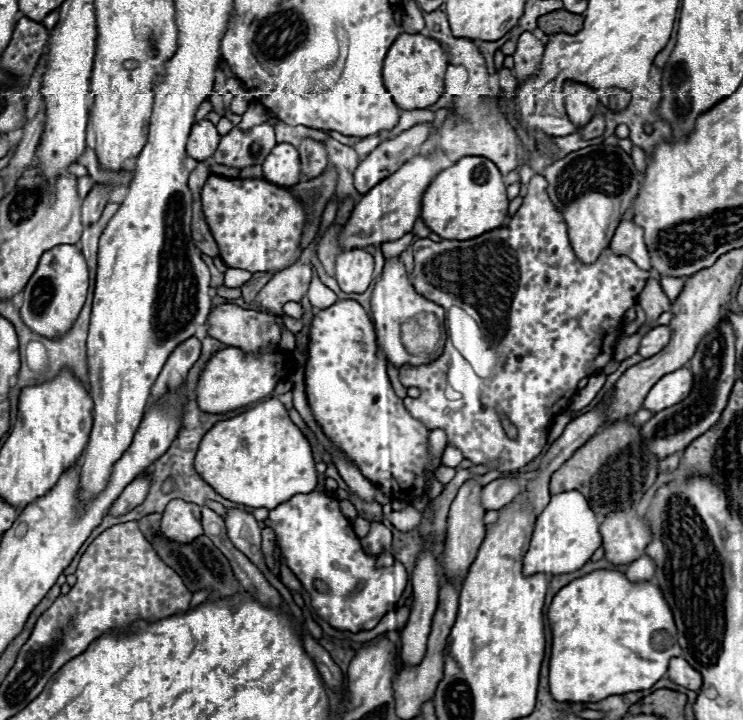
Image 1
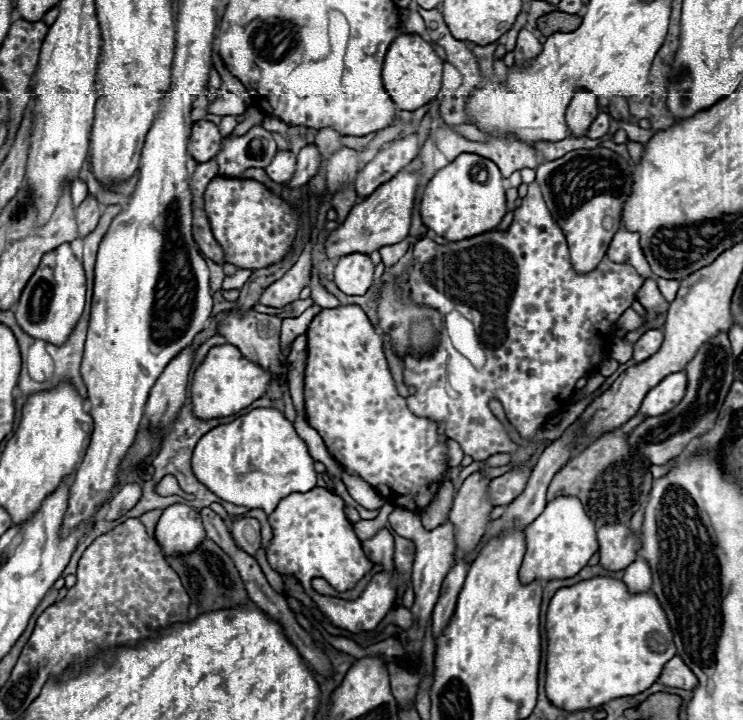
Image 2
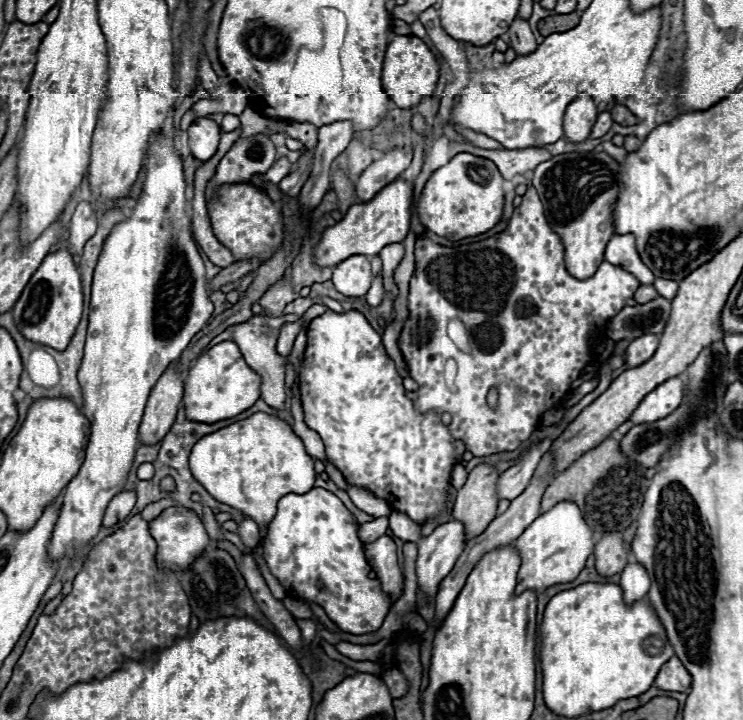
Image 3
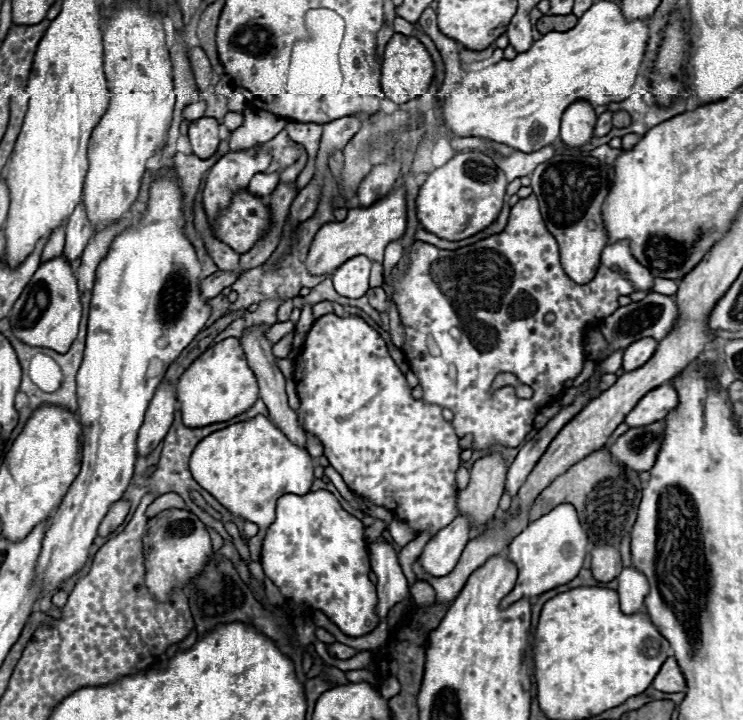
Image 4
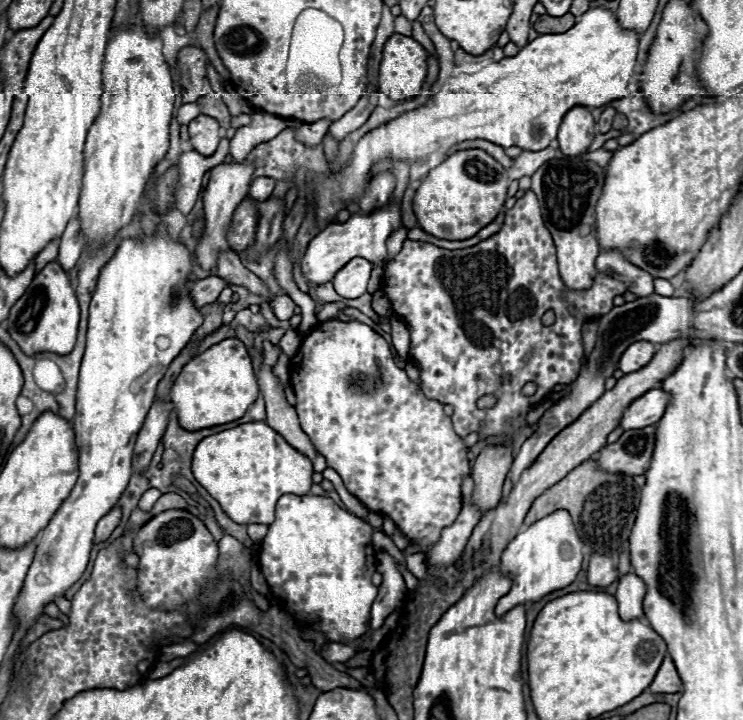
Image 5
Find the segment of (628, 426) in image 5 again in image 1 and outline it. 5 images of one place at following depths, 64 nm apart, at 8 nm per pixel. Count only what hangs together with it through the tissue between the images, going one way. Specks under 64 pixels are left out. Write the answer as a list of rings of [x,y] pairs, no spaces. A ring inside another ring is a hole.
[[[682,366],[666,376],[662,376],[652,390],[648,392],[646,400],[644,400],[644,408],[660,412],[664,410],[664,406],[674,406],[676,402],[682,402],[684,398],[688,398],[688,394],[694,388],[694,374],[688,366]]]

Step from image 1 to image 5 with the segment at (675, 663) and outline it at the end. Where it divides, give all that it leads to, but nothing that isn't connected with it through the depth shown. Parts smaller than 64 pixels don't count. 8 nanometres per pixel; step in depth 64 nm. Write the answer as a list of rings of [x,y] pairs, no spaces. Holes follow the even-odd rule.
[[[670,656],[664,658],[658,674],[654,676],[654,680],[650,684],[650,690],[652,692],[664,692],[664,694],[674,694],[674,692],[682,690],[682,680],[680,680]]]

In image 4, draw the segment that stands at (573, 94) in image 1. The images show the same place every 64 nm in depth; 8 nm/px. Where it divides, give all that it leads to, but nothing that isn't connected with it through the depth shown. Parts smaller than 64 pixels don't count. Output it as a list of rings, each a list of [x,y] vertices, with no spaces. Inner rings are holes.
[[[574,102],[562,114],[560,138],[568,148],[584,146],[594,132],[596,126],[596,112],[590,102]]]

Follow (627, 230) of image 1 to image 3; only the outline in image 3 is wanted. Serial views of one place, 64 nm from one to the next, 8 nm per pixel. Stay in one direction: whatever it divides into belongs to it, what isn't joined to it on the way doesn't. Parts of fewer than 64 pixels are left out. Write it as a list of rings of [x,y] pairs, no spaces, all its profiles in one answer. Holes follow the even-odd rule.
[[[614,234],[606,246],[604,260],[612,262],[614,266],[624,266],[624,270],[632,272],[640,280],[640,284],[654,282],[654,274],[642,262],[642,258],[636,250],[636,240],[632,234]]]

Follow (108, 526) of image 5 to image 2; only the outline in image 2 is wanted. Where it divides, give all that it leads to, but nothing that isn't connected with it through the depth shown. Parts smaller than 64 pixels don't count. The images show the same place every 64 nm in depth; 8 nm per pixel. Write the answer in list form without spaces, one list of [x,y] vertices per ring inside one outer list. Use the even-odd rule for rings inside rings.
[[[138,482],[134,484],[124,484],[118,494],[110,500],[108,504],[108,514],[106,514],[106,520],[116,520],[120,516],[124,516],[128,510],[132,510],[136,506],[136,502],[140,500],[140,494],[142,494],[142,486]]]

